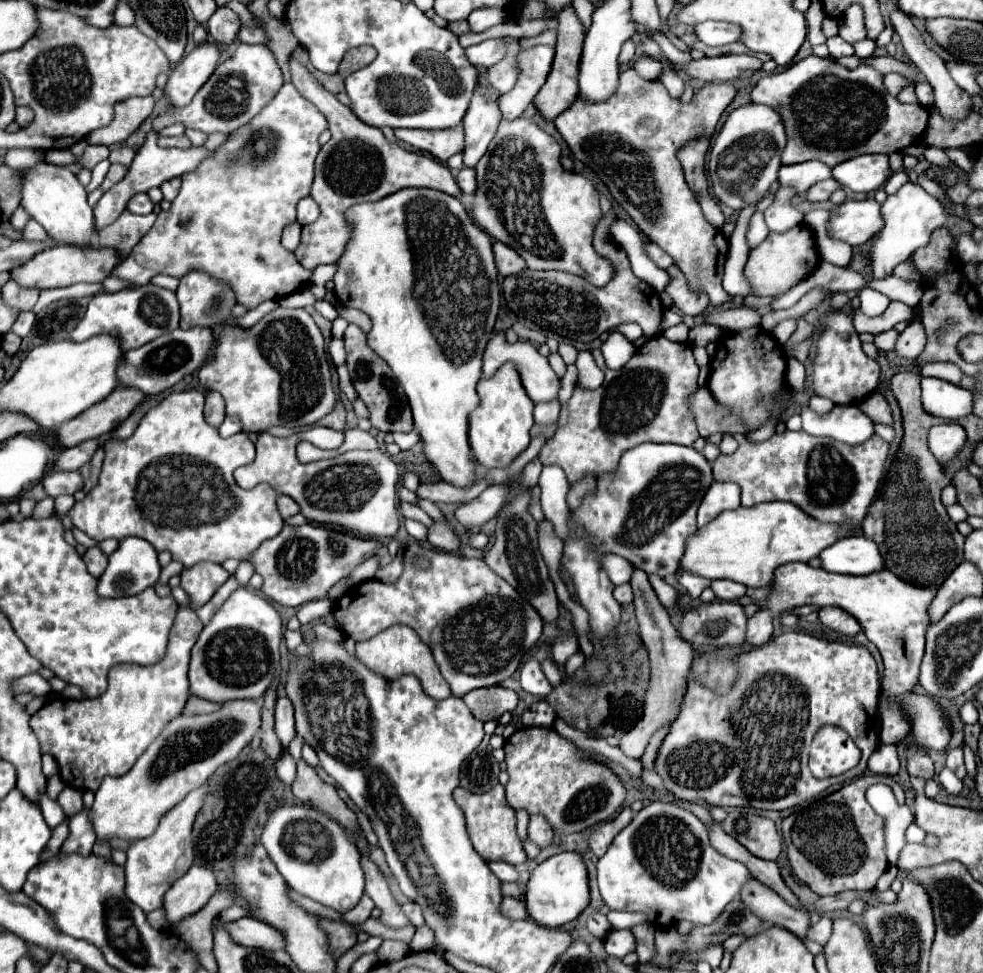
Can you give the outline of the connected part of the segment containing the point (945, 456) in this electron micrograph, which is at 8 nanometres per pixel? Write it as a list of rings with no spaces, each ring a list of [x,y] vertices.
[[[957,423],[935,425],[929,431],[929,449],[933,451],[933,455],[941,463],[947,463],[963,447],[965,437],[967,437],[965,435],[965,429],[961,425],[957,425]]]

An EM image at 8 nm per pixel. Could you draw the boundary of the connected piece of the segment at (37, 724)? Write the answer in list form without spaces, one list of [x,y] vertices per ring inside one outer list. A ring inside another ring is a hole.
[[[179,609],[171,627],[167,653],[153,665],[119,663],[111,667],[107,681],[109,687],[95,699],[53,699],[31,715],[29,725],[41,745],[43,753],[55,757],[59,775],[65,785],[75,789],[97,791],[103,777],[125,775],[139,755],[151,745],[159,731],[177,715],[189,695],[187,667],[189,651],[199,637],[203,623],[193,609]]]

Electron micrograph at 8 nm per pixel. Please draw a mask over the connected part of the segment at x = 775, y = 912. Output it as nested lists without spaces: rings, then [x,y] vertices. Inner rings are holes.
[[[751,879],[751,883],[747,883],[747,887],[743,887],[741,899],[761,919],[765,919],[773,925],[785,927],[787,931],[795,933],[799,939],[807,939],[809,929],[811,929],[809,911],[791,907],[775,891],[771,891],[763,883],[759,883],[757,879]]]

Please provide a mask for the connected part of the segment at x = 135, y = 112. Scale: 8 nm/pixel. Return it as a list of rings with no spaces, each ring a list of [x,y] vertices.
[[[153,95],[147,97],[131,97],[125,101],[119,101],[115,105],[115,117],[113,121],[103,127],[103,129],[95,129],[91,131],[85,141],[89,145],[115,145],[115,143],[123,143],[153,111],[155,99]]]

